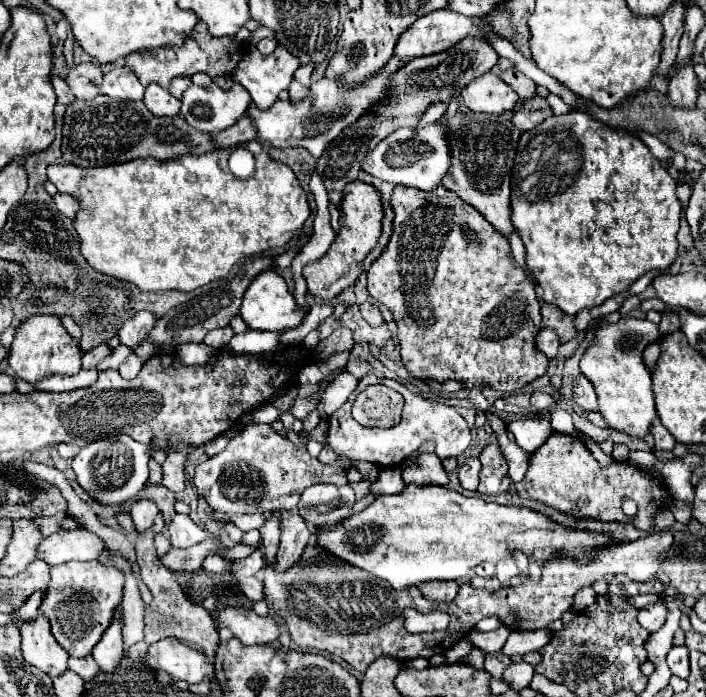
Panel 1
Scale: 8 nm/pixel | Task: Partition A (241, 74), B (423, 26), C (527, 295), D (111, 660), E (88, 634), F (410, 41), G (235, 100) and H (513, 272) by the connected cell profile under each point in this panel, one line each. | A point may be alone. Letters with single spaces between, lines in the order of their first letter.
A
B F
C H
D
E
G

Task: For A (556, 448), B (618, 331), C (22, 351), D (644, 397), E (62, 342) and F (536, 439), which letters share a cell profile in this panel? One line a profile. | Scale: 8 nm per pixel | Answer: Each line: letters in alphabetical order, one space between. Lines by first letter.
A
B D
C E
F

